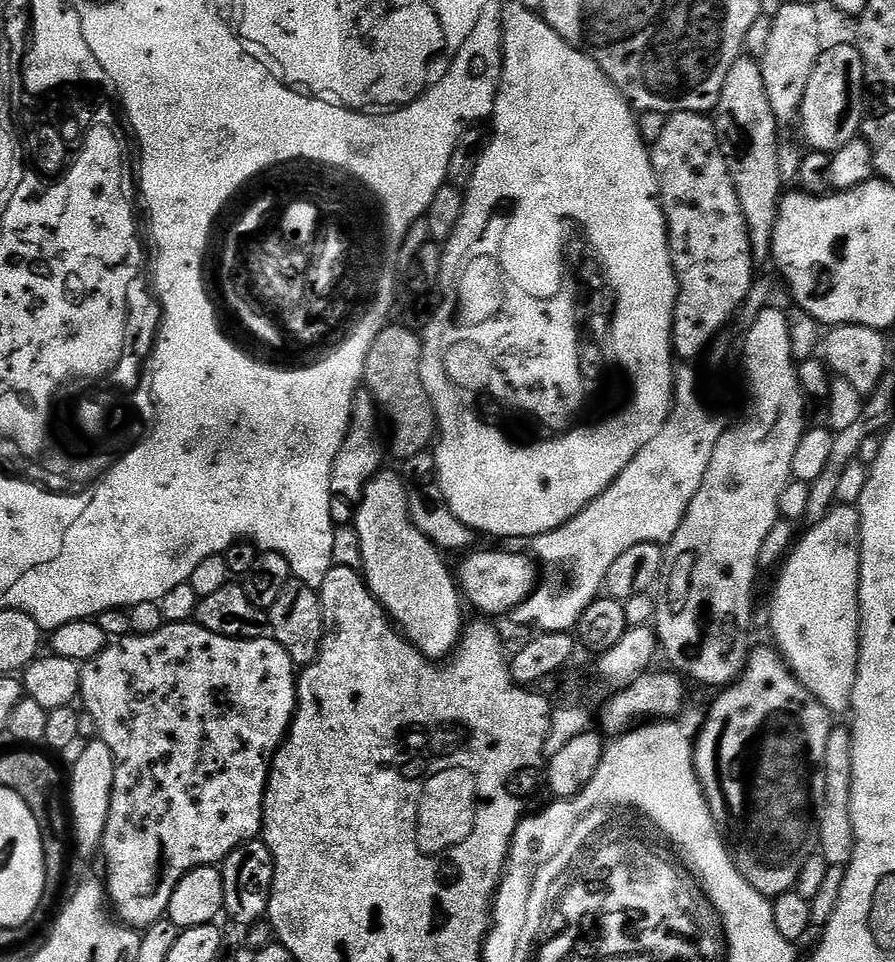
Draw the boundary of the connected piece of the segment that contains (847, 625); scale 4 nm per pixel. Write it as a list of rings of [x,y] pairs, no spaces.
[[[836,506],[822,522],[807,530],[801,540],[799,537],[795,541],[779,569],[780,577],[772,592],[772,609],[768,612],[771,643],[811,699],[833,714],[847,713],[852,706],[860,653],[860,514],[855,507]]]

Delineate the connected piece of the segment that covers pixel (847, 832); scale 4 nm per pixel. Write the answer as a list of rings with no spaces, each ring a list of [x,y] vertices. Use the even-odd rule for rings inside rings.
[[[833,726],[830,738],[826,738],[826,758],[824,759],[826,790],[820,807],[820,834],[818,852],[830,866],[847,866],[854,858],[854,826],[850,814],[850,794],[854,778],[854,746],[851,727]]]

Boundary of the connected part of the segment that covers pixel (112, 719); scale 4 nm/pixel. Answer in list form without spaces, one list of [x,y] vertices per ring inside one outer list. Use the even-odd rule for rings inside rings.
[[[195,622],[165,623],[156,633],[149,636],[124,634],[117,644],[116,641],[109,643],[93,660],[83,661],[78,700],[79,703],[84,703],[83,711],[96,723],[98,739],[109,747],[114,765],[112,797],[102,841],[102,856],[104,852],[104,864],[108,867],[106,896],[110,901],[111,911],[127,927],[143,930],[154,922],[165,919],[170,894],[174,894],[174,886],[187,872],[207,864],[219,865],[238,846],[248,844],[261,835],[264,827],[264,791],[268,785],[268,766],[280,745],[284,743],[284,737],[292,726],[292,718],[296,715],[297,679],[298,668],[278,641],[267,635],[256,640],[226,638]]]

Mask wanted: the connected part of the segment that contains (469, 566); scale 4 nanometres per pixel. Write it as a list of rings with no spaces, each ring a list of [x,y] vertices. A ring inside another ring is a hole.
[[[472,550],[463,557],[464,560],[454,568],[454,579],[462,593],[463,599],[468,600],[477,608],[479,615],[484,618],[492,616],[507,617],[522,603],[531,592],[536,591],[536,568],[538,564],[529,555],[520,552],[476,552]]]

